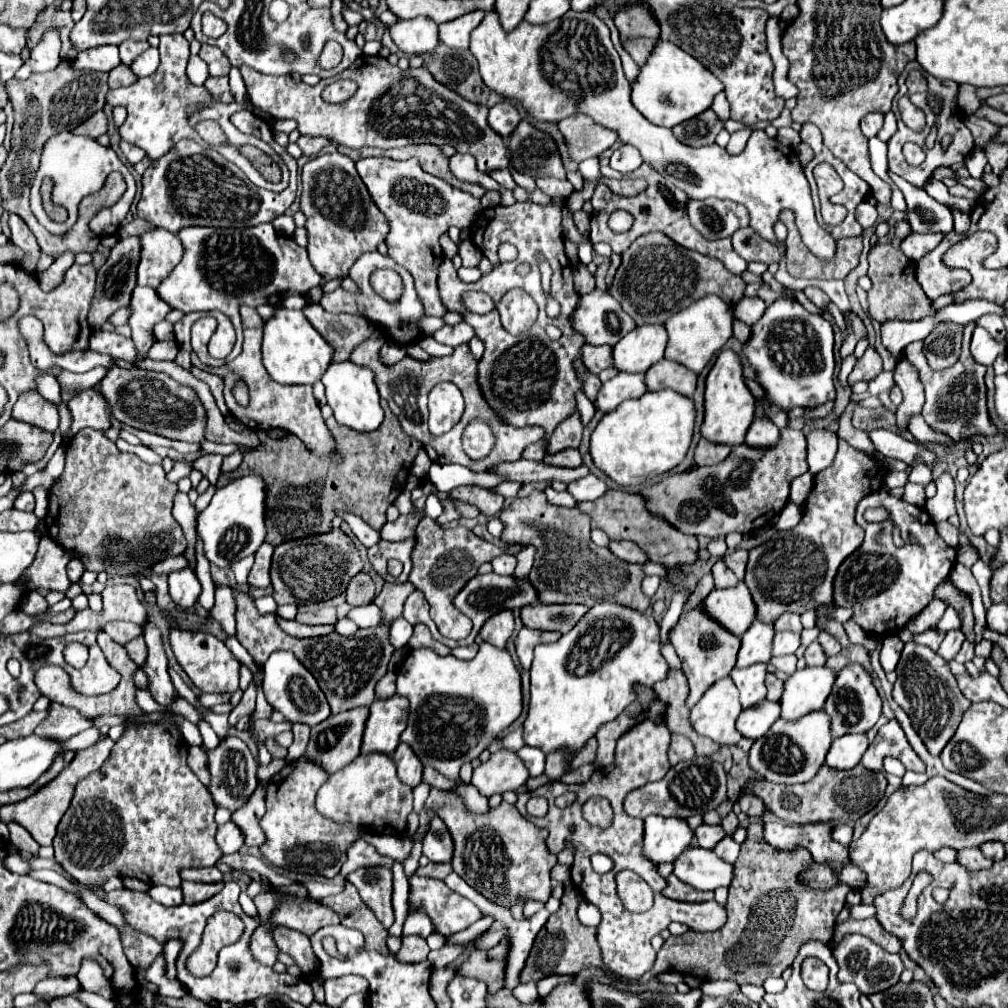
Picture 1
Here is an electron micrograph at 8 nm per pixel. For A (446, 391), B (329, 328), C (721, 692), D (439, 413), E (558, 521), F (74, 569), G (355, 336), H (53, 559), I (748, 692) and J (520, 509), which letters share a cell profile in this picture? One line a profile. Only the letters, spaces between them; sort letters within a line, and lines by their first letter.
A D
B G
C
E J
F
H
I

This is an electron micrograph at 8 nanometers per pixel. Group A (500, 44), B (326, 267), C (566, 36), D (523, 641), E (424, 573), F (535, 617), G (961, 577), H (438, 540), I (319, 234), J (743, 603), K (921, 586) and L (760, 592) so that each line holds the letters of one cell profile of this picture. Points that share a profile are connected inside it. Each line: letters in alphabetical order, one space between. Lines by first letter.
A C
B I
D
E H
F
G
J
K
L

